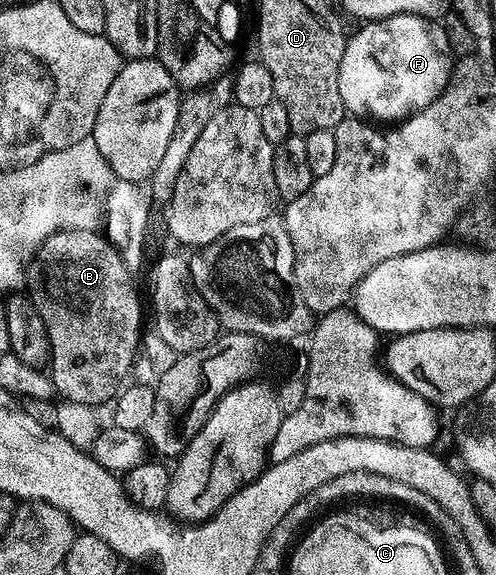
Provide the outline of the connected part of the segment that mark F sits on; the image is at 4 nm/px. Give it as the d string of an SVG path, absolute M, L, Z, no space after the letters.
M389 16L386 20L362 23L361 29L346 39L343 58L339 62L339 98L343 98L346 113L374 121L400 122L415 112L415 106L422 109L439 98L449 81L451 60L446 49L437 45L429 24L428 19L419 16Z

